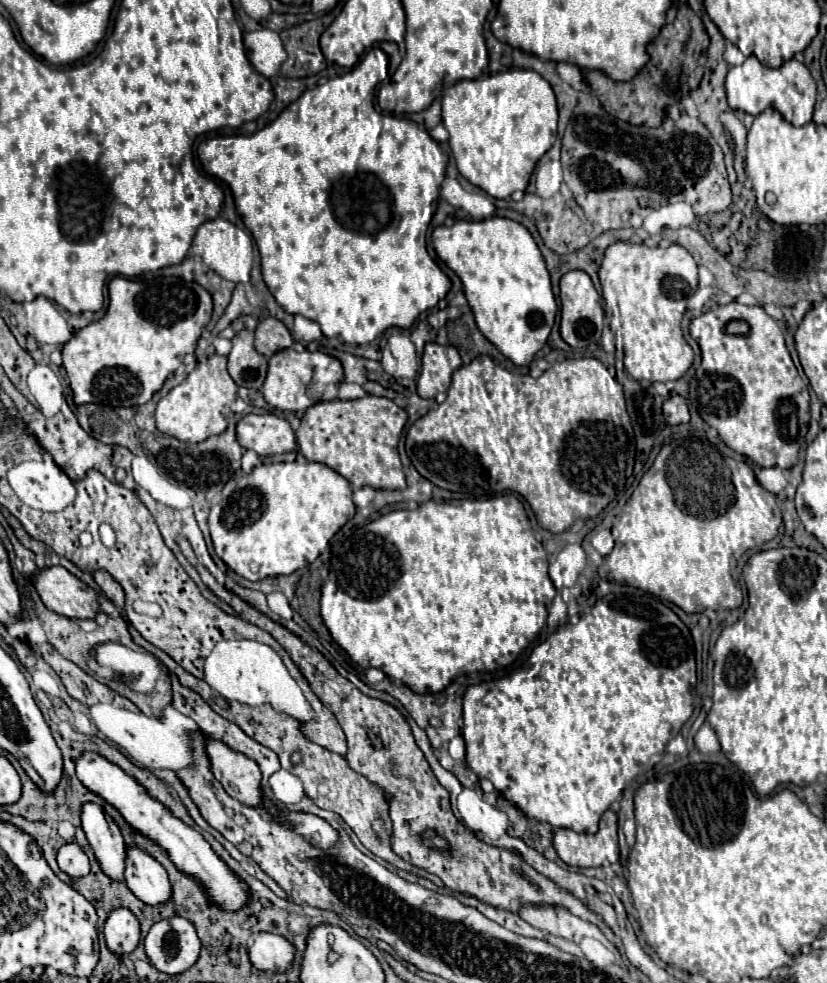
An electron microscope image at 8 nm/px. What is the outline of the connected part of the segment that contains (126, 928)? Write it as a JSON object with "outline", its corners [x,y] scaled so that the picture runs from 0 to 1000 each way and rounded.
{"outline":[[[143,924],[131,930],[126,952],[128,952],[131,964],[140,973],[152,973],[162,968],[169,958],[169,940],[157,926]]]}

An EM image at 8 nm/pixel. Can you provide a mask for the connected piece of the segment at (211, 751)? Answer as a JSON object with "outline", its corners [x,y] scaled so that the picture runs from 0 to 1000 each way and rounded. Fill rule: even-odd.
{"outline":[[[254,749],[249,751],[249,767],[254,771],[254,783],[259,791],[281,812],[300,820],[314,818],[317,789],[312,777],[305,771],[276,761],[271,755]]]}

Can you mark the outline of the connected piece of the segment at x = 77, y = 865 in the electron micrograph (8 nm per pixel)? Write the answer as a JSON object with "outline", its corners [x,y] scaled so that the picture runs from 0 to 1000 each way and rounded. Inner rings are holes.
{"outline":[[[77,859],[70,865],[70,881],[85,893],[99,893],[99,891],[106,891],[109,887],[106,871],[99,867],[94,859]]]}

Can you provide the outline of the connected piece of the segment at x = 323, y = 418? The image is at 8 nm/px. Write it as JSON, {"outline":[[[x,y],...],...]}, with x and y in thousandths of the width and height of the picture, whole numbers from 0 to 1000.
{"outline":[[[440,403],[433,407],[399,407],[382,409],[368,419],[358,450],[363,460],[377,468],[399,474],[414,482],[428,496],[450,494],[467,498],[489,498],[491,486],[481,466],[481,448],[493,423],[489,415],[469,405]]]}

